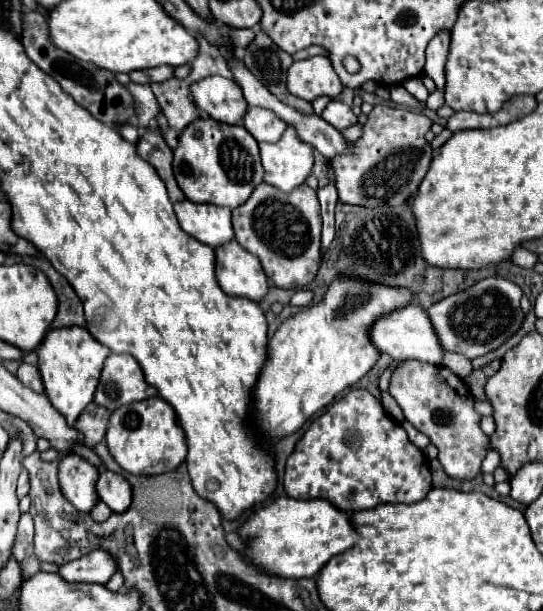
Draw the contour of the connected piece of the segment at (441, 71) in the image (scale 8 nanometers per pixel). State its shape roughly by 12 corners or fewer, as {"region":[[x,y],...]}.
{"region":[[447,29],[427,45],[425,73],[445,89]]}

